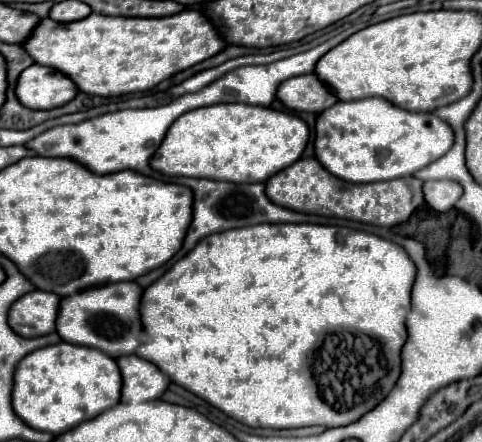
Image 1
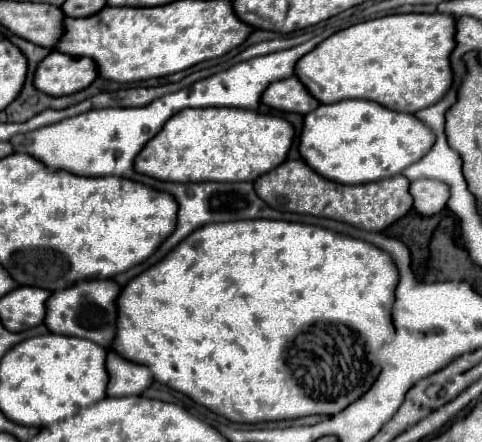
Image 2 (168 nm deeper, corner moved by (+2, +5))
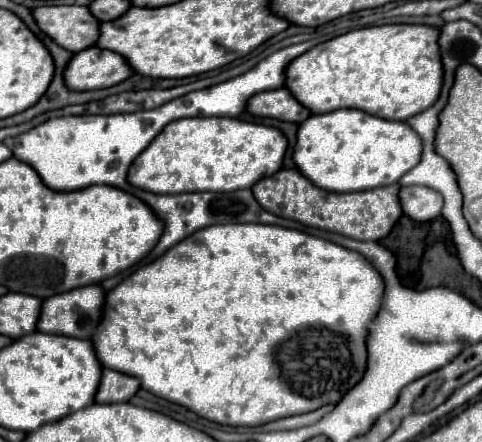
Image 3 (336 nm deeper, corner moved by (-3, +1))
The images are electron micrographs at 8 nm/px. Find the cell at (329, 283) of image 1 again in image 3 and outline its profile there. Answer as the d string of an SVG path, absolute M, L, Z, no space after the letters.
M216 224L216 226L208 226L208 228L202 228L198 232L194 232L190 238L178 242L178 246L172 246L164 256L160 256L158 260L138 268L134 274L130 274L122 284L118 284L114 290L110 290L106 296L106 304L104 304L104 316L102 316L102 322L98 326L98 334L94 334L92 338L92 344L94 344L94 350L98 354L98 360L102 362L104 368L110 368L110 370L118 370L122 374L132 374L134 378L140 380L142 388L160 396L160 398L166 398L170 402L176 402L180 406L186 406L190 408L192 412L196 412L198 416L206 418L206 420L212 420L212 422L218 422L218 424L224 424L224 426L262 426L266 422L272 422L272 420L280 420L280 418L288 418L288 416L296 416L296 414L306 414L306 412L312 412L312 410L318 410L320 406L326 406L326 404L338 404L348 390L352 390L364 376L366 372L366 366L368 366L368 350L366 350L366 338L370 334L370 322L376 318L376 314L380 312L382 308L382 294L384 294L384 280L380 276L380 272L372 266L370 260L366 260L362 254L354 252L354 250L348 250L344 246L338 246L334 242L328 242L324 238L318 238L318 236L310 236L310 234L304 234L300 230L292 230L292 228L282 228L282 226L270 226L270 224Z

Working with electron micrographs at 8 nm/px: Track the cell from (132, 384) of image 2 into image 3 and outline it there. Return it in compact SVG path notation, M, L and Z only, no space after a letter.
M104 368L96 402L128 402L140 388L140 382L128 374Z

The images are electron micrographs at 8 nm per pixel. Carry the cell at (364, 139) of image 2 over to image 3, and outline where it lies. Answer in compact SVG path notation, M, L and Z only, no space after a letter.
M340 108L328 114L314 114L298 128L298 142L294 148L294 162L298 170L306 174L316 186L330 192L360 192L380 188L398 182L408 170L412 170L422 158L422 138L406 124L396 120L384 120L356 108Z

